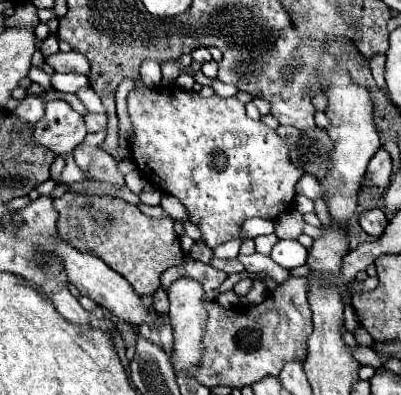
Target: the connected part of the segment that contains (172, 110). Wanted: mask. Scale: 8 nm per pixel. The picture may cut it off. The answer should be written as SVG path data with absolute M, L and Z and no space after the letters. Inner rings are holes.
M177 86L145 90L135 88L127 96L127 108L133 124L131 156L143 178L155 188L179 198L179 202L187 208L191 222L203 232L205 244L209 248L237 238L241 224L247 218L259 216L273 220L291 208L295 184L303 176L303 168L291 160L287 140L265 122L251 120L245 112L245 104L235 96L203 98Z

